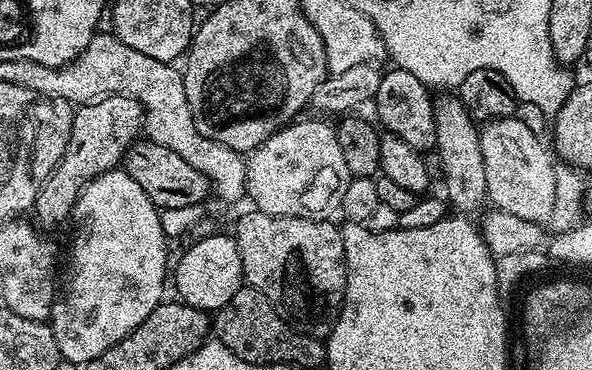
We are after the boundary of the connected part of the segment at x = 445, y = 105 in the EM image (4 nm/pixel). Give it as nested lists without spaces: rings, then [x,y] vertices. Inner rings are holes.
[[[458,96],[435,102],[435,150],[447,181],[445,198],[454,209],[456,206],[459,210],[475,210],[485,202],[485,160],[481,160],[479,131],[480,127]]]

